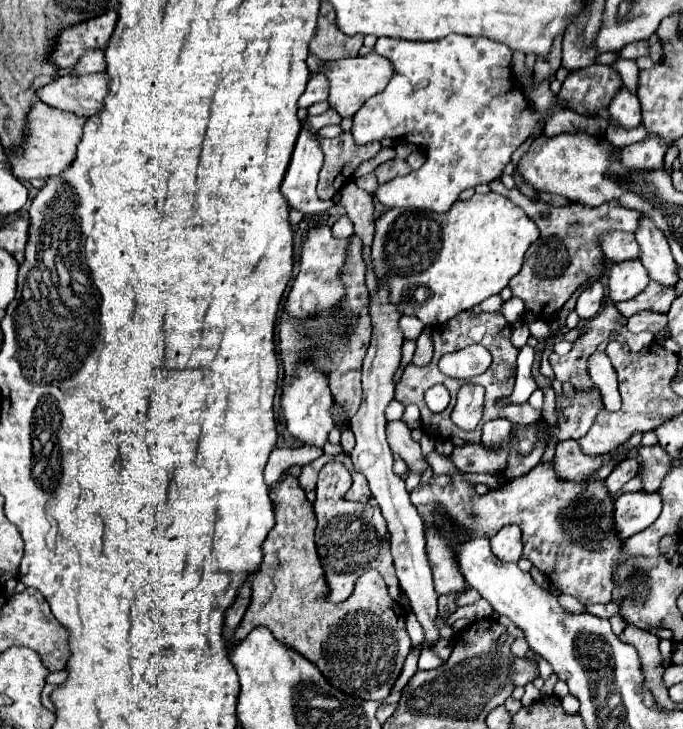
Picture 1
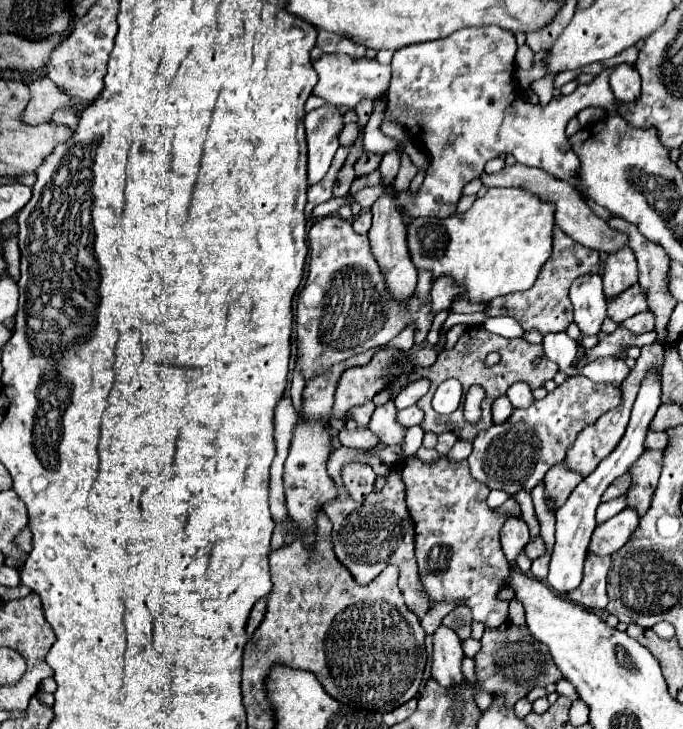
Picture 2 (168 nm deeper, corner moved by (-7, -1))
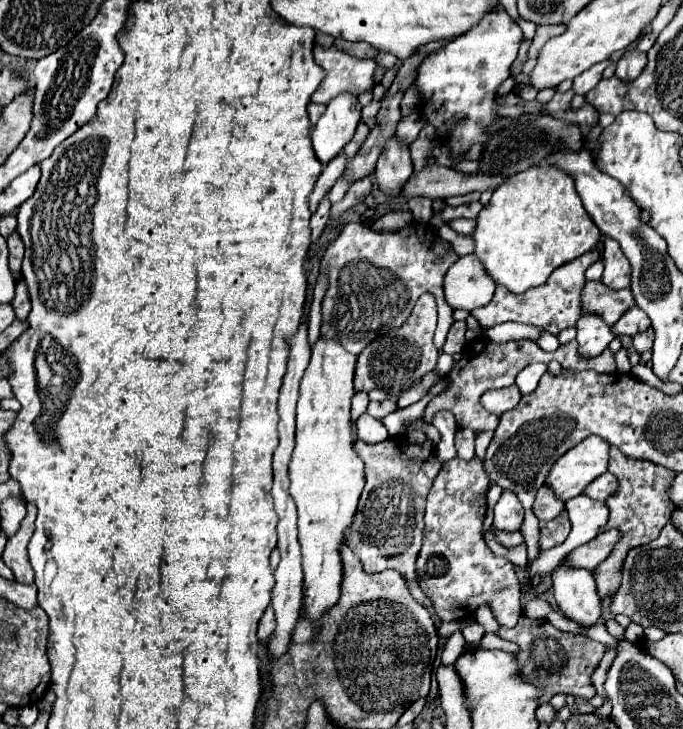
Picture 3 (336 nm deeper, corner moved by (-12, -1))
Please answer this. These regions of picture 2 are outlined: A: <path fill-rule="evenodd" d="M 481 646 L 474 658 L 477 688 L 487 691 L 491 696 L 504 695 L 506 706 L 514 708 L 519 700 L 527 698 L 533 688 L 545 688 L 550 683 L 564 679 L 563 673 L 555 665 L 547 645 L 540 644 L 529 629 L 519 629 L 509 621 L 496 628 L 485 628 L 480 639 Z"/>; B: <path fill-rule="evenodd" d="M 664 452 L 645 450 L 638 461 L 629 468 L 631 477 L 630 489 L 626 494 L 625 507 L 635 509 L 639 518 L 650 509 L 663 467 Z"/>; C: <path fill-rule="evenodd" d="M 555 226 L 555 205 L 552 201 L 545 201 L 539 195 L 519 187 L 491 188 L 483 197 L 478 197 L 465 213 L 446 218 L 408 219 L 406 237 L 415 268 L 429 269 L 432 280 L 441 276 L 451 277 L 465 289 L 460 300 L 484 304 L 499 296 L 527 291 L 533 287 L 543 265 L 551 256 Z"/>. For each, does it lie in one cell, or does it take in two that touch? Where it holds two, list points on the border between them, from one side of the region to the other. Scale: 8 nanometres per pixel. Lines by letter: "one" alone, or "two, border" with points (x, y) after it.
A: one
B: one
C: one

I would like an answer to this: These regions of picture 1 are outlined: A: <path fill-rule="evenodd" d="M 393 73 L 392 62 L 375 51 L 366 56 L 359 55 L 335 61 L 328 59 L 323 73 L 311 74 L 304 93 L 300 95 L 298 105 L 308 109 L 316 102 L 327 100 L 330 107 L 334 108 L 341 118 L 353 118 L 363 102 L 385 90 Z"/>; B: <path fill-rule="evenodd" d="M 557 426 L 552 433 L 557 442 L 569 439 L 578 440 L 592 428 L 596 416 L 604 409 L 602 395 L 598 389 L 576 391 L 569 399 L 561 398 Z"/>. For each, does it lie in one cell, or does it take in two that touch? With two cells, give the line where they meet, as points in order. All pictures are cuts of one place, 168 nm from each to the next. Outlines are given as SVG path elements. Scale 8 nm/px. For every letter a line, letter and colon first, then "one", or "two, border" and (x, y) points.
A: two, border (323, 72), (328, 81), (327, 99)
B: one

